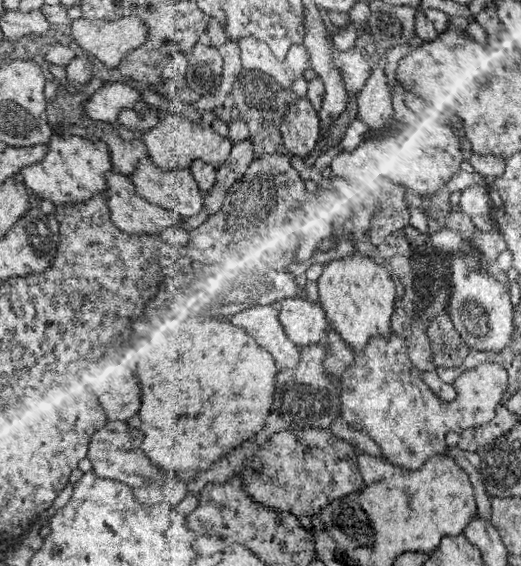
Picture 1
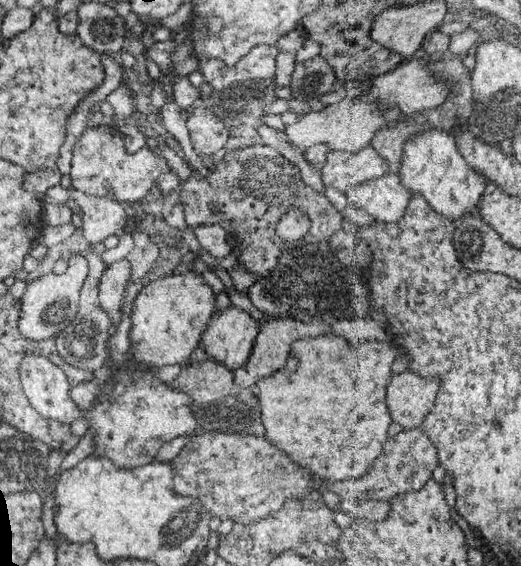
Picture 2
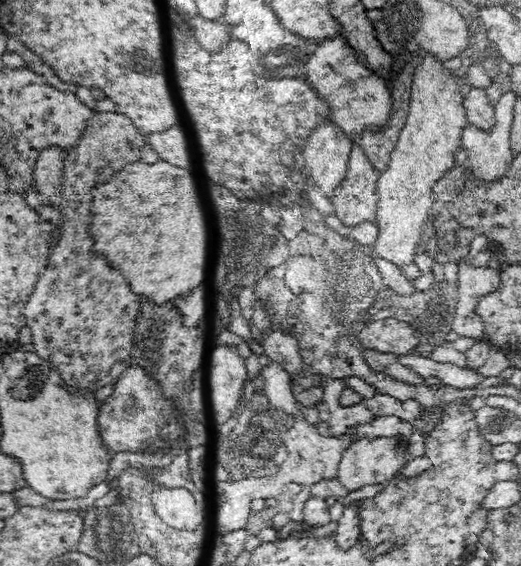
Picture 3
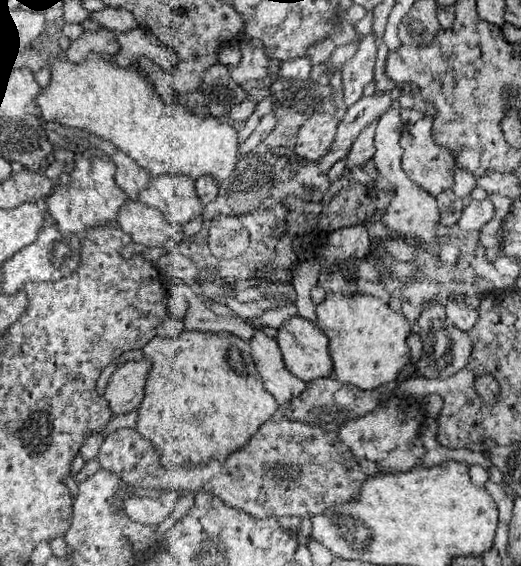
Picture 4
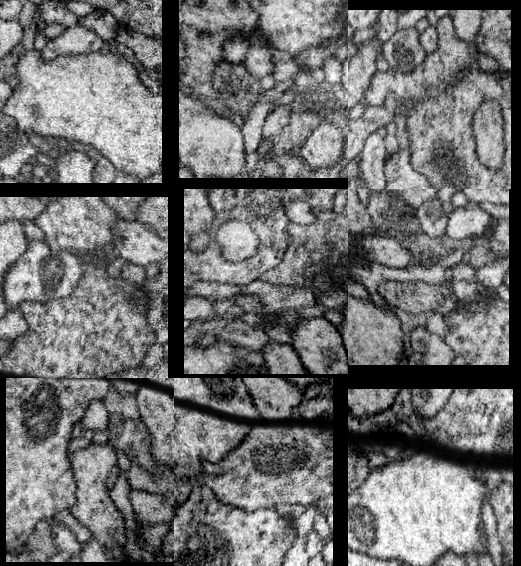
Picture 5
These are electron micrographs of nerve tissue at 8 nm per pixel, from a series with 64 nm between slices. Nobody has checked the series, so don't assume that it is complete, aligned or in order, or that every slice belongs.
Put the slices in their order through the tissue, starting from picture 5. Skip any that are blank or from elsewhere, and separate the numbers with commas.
5, 4, 3, 2, 1

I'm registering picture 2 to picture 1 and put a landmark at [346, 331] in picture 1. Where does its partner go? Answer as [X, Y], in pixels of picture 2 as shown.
[187, 343]

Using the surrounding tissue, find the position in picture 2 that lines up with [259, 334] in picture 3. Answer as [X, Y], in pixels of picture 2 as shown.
[225, 264]

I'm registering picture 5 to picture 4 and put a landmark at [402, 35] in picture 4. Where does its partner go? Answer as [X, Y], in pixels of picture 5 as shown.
[389, 58]

